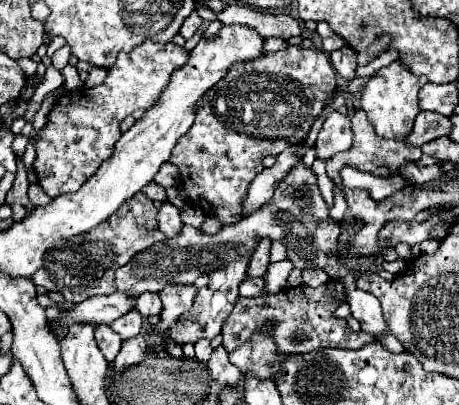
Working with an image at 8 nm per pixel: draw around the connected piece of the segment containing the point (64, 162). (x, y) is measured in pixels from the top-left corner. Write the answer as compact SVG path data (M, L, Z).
M143 42L129 54L117 56L117 62L109 68L103 84L95 88L81 88L65 92L47 116L47 124L37 142L35 174L37 182L47 196L55 198L59 194L77 192L91 174L101 166L103 160L111 156L115 142L121 138L121 122L135 110L148 110L159 98L159 92L167 88L173 70L187 62L187 52L173 42Z

